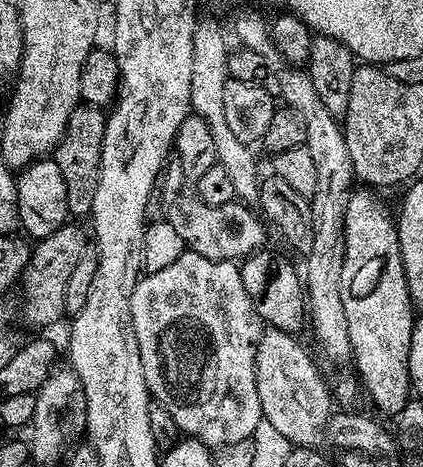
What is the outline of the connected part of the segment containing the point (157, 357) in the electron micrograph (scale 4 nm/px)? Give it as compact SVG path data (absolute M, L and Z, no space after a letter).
M187 249L181 253L178 261L166 265L166 269L158 269L158 273L147 273L141 277L132 294L132 324L142 357L142 369L146 377L149 396L159 406L164 407L166 413L170 413L170 417L174 417L174 421L185 436L201 439L209 449L230 445L230 441L252 438L254 429L258 429L258 421L262 417L262 405L258 401L258 381L256 380L256 347L260 344L262 324L260 316L256 313L253 296L250 297L248 294L250 294L250 288L242 285L240 268L233 260L214 261L210 257L202 257Z

